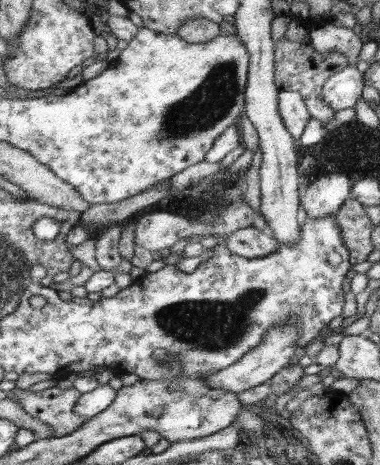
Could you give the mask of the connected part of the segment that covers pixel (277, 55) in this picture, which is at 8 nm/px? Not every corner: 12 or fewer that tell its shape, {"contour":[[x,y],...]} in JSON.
{"contour":[[283,37],[274,45],[277,88],[298,92],[321,123],[336,111],[323,86],[348,66],[341,52],[316,52]]}

